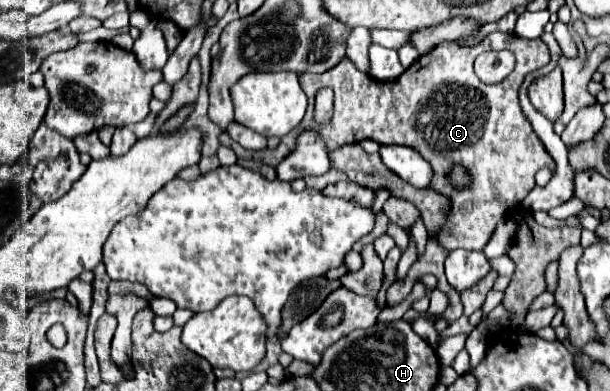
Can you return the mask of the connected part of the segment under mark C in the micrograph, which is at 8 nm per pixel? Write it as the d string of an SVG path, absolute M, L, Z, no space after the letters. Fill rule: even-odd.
M489 33L475 47L443 43L431 53L419 57L407 71L403 71L401 77L387 83L369 79L369 75L359 71L345 57L341 63L337 63L337 67L321 75L299 75L299 83L307 93L309 107L305 119L289 135L285 135L285 139L281 139L277 149L247 151L231 141L227 133L219 135L219 143L231 147L237 159L255 159L273 167L293 151L297 133L307 129L321 133L329 151L347 143L359 143L363 139L373 139L379 145L413 147L433 167L435 175L431 189L449 195L453 201L453 211L439 235L441 245L449 251L459 247L483 251L495 231L497 221L505 215L505 205L521 203L525 199L525 195L533 189L533 177L539 169L549 167L555 171L555 161L535 135L531 123L525 119L517 99L517 91L525 75L545 67L547 63L549 49L541 39L513 37L513 33ZM501 49L513 51L517 59L513 73L497 85L481 83L473 73L475 55ZM321 87L331 87L335 91L333 117L325 125L317 125L313 119L313 99ZM453 165L465 165L471 177L469 185L455 187L449 181Z

